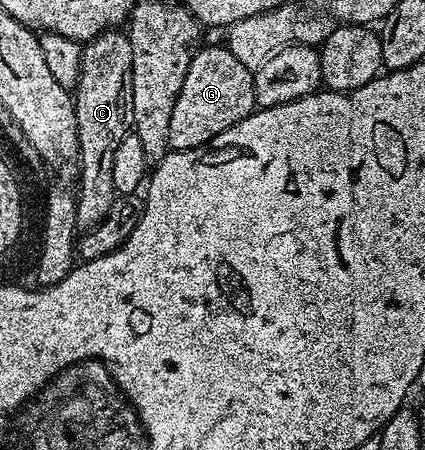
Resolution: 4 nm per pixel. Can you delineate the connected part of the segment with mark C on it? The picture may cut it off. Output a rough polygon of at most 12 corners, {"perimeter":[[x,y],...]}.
{"perimeter":[[128,33],[82,45],[73,99],[75,227],[117,193],[113,157],[132,131]]}

